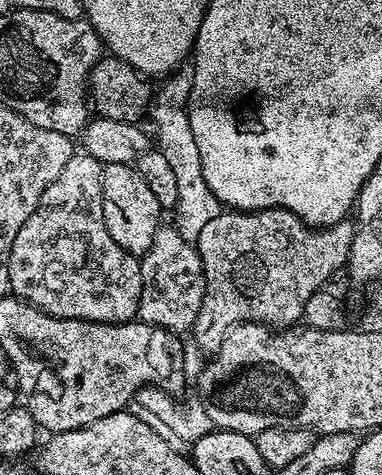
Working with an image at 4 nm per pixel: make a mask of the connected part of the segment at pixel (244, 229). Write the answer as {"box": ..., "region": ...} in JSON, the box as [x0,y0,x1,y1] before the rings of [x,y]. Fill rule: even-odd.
{"box":[194,210,356,343],"region":[[[233,210],[221,212],[218,216],[214,216],[214,220],[210,220],[210,224],[206,224],[206,228],[202,228],[202,232],[197,236],[194,243],[196,251],[200,253],[200,263],[204,269],[204,299],[202,300],[202,308],[198,312],[198,320],[194,327],[194,334],[197,334],[204,342],[219,343],[220,339],[232,329],[233,326],[239,326],[242,322],[256,322],[263,324],[269,328],[292,328],[297,325],[304,317],[304,309],[306,308],[306,300],[310,300],[310,296],[314,296],[314,292],[318,292],[325,285],[324,282],[336,269],[343,267],[350,256],[350,248],[352,241],[356,235],[356,227],[351,221],[345,220],[336,222],[327,228],[316,229],[305,224],[300,217],[289,210]]]}

